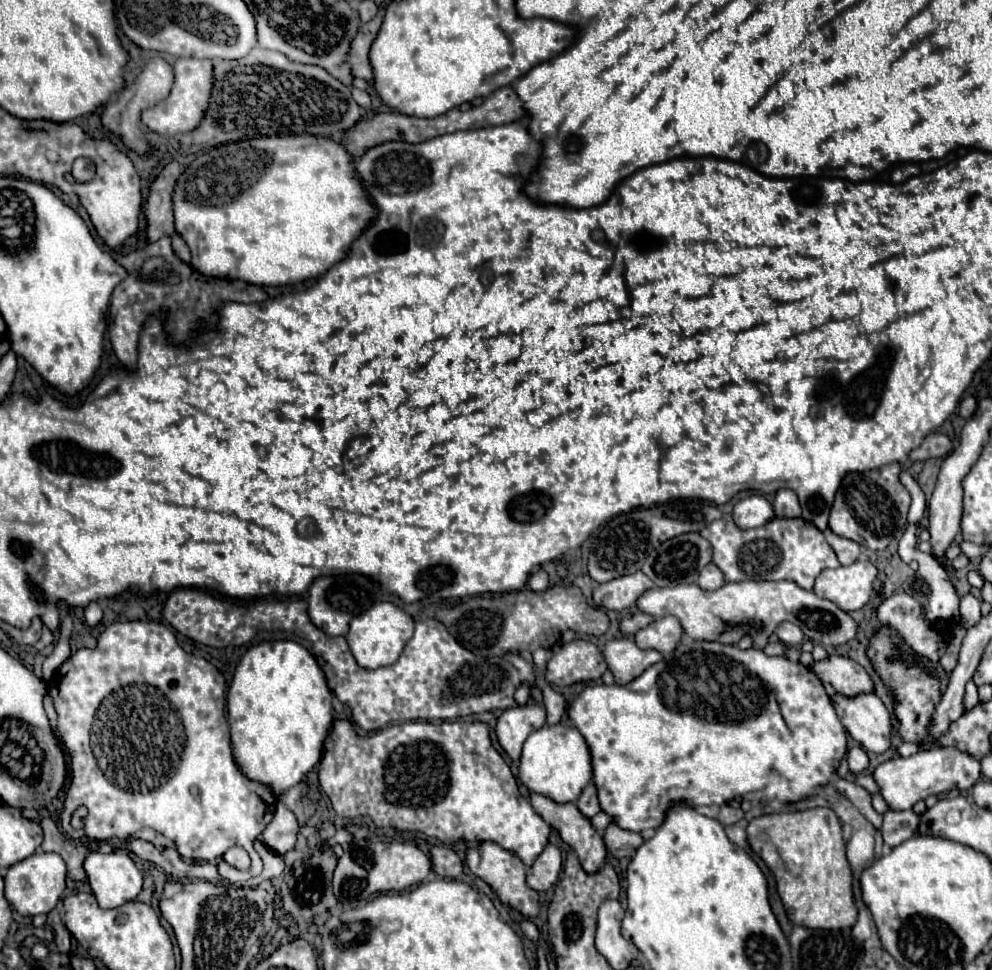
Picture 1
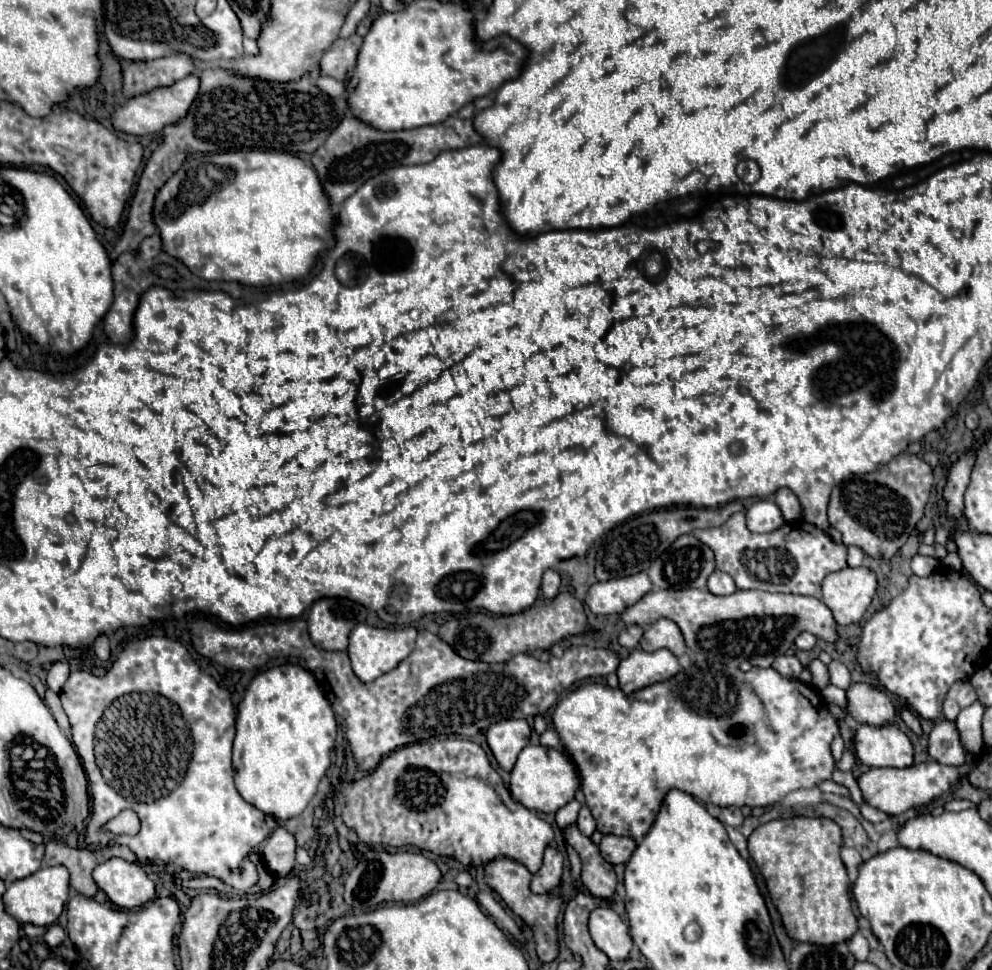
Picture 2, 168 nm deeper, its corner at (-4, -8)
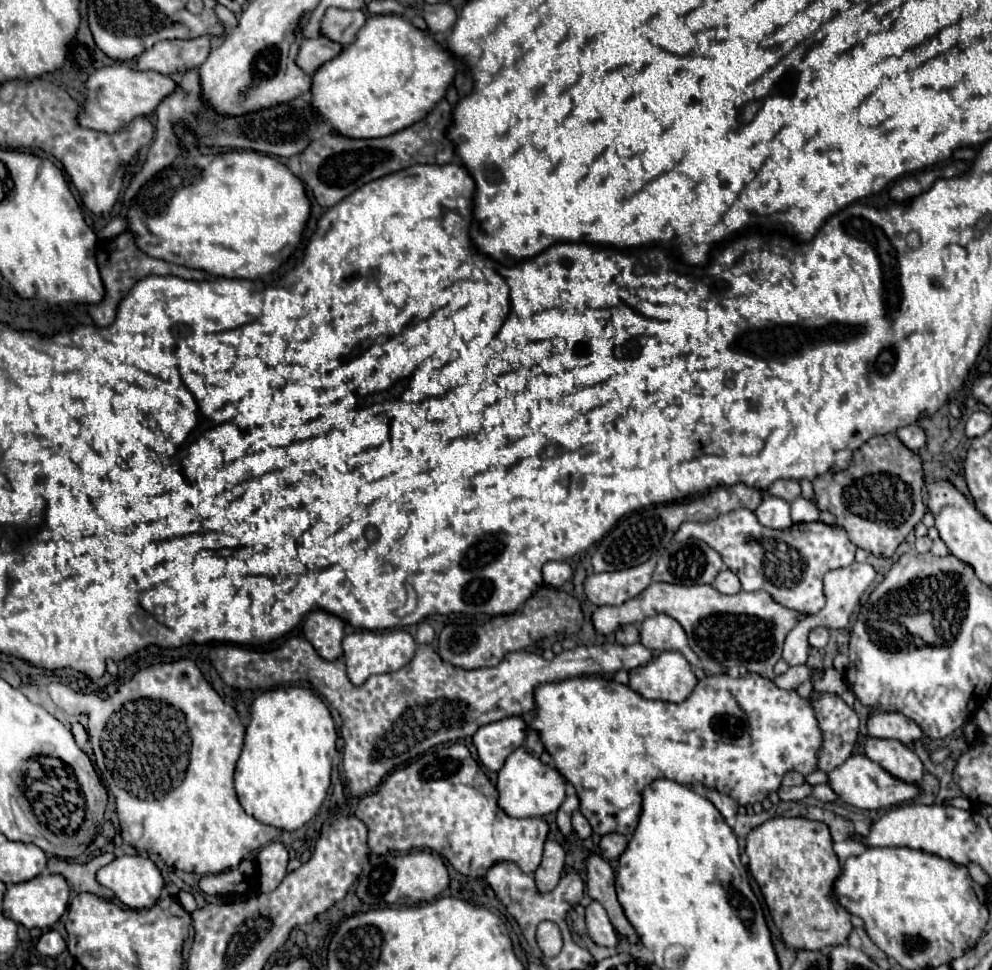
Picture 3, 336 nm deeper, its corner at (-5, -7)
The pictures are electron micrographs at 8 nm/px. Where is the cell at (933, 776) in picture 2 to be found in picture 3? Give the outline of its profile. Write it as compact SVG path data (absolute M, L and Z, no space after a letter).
M864 755L848 757L848 761L840 767L836 767L834 771L830 771L828 777L830 777L828 783L838 793L840 801L844 801L848 805L854 805L858 809L864 809L864 811L892 809L892 807L898 807L898 805L902 805L906 801L912 801L914 797L920 795L920 785L906 783L906 781L890 775L878 763L868 761L868 757L864 757Z

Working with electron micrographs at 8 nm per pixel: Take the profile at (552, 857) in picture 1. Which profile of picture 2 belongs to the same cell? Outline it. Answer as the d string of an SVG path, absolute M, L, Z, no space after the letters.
M555 848L545 850L545 860L539 872L533 874L531 880L531 892L535 894L547 894L555 886L559 886L563 874L563 855Z

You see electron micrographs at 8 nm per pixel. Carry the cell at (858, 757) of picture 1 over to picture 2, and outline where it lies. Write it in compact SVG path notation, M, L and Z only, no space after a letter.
M847 748L847 750L843 752L843 756L841 756L841 760L835 762L835 766L837 766L839 770L843 770L843 772L849 772L849 770L853 768L853 764L855 764L855 752L853 752L851 748Z

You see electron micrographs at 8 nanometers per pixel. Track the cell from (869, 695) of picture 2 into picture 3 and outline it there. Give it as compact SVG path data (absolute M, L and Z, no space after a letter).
M874 713L866 721L868 733L872 737L898 739L902 743L912 743L922 739L922 729L902 713Z

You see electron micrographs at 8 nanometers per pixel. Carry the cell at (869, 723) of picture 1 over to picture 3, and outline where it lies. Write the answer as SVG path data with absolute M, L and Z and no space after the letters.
M866 737L864 755L890 771L894 777L900 777L908 783L920 783L922 781L922 761L920 757L908 749L904 743L896 739L878 739L878 737Z

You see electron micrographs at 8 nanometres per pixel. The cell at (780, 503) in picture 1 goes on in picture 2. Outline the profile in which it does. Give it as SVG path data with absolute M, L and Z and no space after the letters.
M779 488L775 492L775 502L781 508L781 512L783 512L783 516L785 516L787 522L799 520L799 516L801 516L801 502L799 502L799 498L791 490Z

